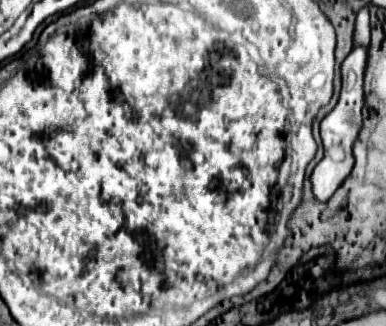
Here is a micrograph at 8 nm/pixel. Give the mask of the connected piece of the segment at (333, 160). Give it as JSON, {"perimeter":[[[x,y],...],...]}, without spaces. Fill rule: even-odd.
{"perimeter":[[[352,50],[346,60],[342,62],[342,94],[334,110],[320,122],[320,134],[324,144],[324,158],[316,164],[310,182],[312,182],[312,194],[318,202],[328,202],[330,196],[336,192],[336,188],[344,182],[344,178],[350,174],[354,166],[352,156],[352,144],[358,136],[358,130],[362,128],[362,106],[364,106],[364,92],[362,92],[362,80],[364,80],[364,68],[366,68],[366,50]]]}

